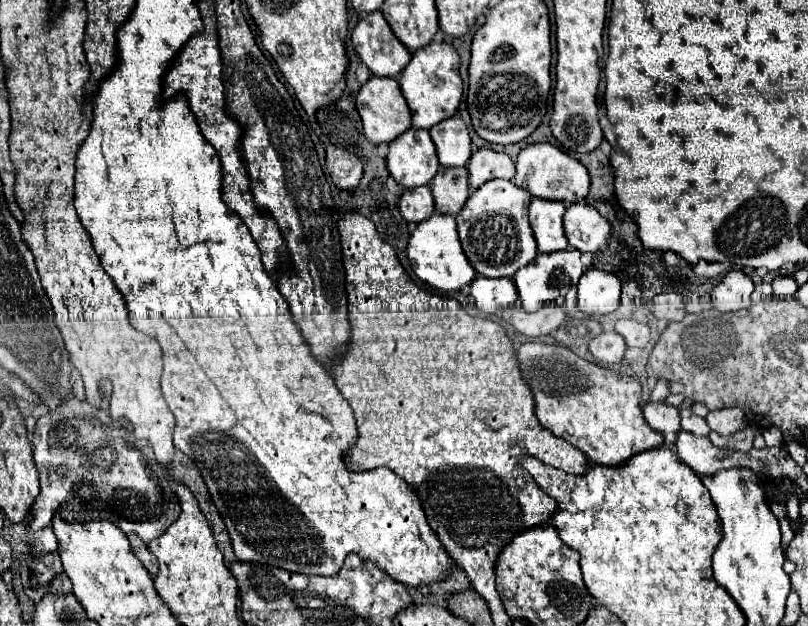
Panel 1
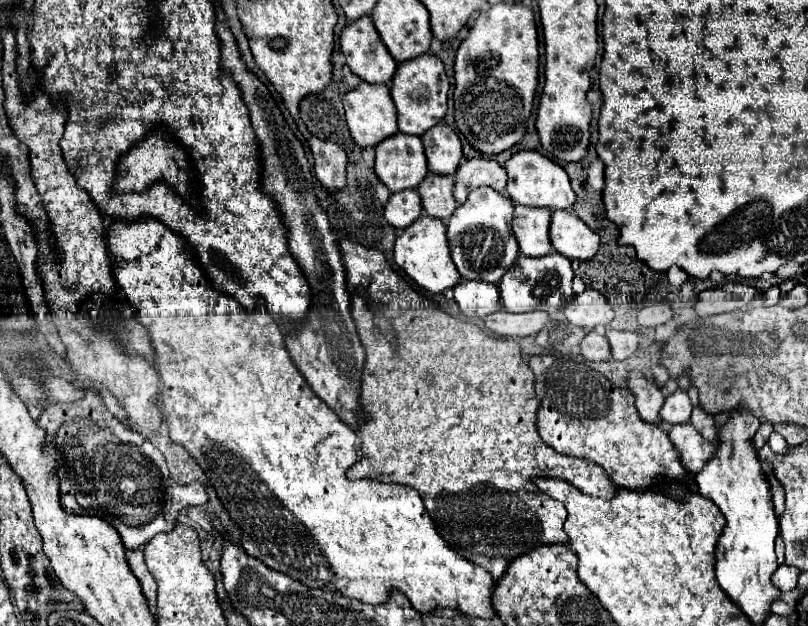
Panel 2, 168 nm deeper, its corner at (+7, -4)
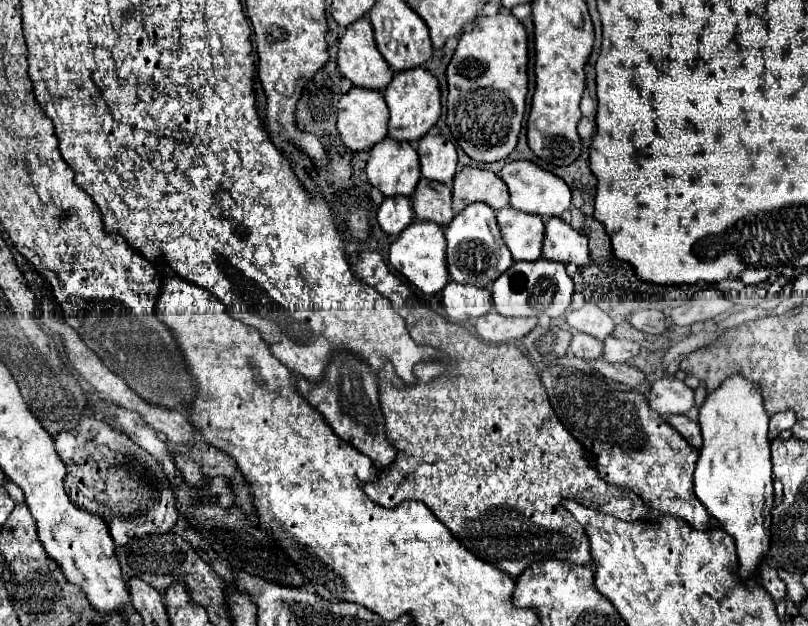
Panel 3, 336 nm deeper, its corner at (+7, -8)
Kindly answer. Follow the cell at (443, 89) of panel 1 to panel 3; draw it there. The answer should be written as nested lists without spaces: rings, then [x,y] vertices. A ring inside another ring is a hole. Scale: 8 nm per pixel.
[[[412,68],[404,72],[396,72],[388,88],[384,90],[384,100],[390,110],[388,136],[394,140],[418,142],[440,118],[440,86],[438,78],[426,68]]]

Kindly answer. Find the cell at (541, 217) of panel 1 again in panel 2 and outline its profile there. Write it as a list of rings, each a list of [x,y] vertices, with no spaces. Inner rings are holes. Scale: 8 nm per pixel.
[[[514,206],[512,234],[518,240],[522,256],[544,256],[552,250],[548,228],[552,212],[546,208],[524,208]]]

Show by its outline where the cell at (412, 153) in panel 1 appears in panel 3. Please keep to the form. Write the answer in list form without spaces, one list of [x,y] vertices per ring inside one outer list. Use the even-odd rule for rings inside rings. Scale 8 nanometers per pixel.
[[[384,138],[370,150],[366,176],[384,196],[410,196],[420,180],[418,152],[408,142]]]

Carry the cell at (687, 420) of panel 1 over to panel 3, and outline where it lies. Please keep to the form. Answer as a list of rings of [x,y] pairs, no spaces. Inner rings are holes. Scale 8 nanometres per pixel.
[[[662,378],[656,380],[648,392],[648,404],[660,416],[672,414],[688,414],[694,406],[694,392],[678,378]]]

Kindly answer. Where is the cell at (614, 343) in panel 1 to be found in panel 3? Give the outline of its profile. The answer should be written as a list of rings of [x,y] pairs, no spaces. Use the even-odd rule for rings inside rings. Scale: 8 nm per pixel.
[[[574,334],[572,342],[570,342],[570,350],[574,356],[592,362],[602,356],[602,342],[588,334]]]

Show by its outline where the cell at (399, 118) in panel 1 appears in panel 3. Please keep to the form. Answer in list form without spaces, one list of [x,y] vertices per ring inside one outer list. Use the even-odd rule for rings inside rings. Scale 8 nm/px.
[[[352,88],[346,92],[338,102],[338,132],[342,142],[358,152],[370,150],[374,144],[388,136],[388,106],[384,104],[384,96],[380,90],[366,90],[366,88]]]

